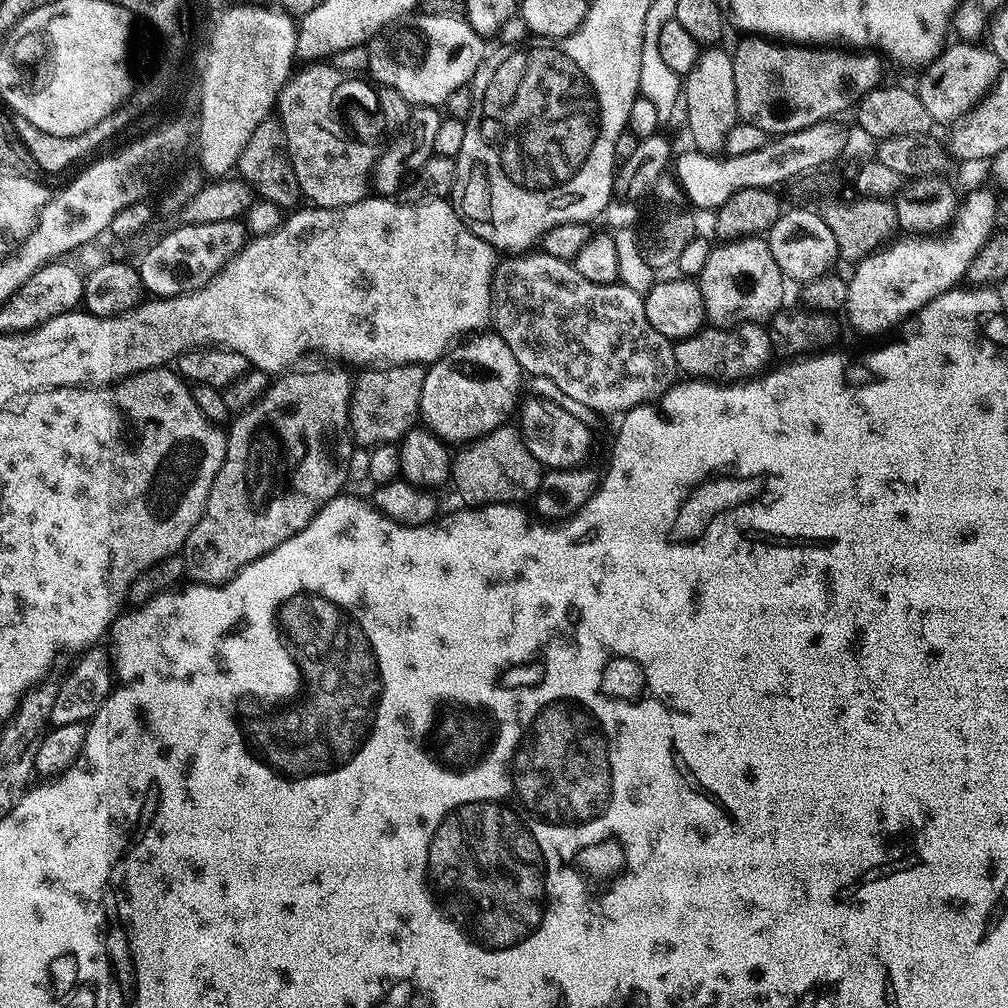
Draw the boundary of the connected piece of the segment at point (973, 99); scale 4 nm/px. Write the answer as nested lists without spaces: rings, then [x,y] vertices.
[[[949,43],[936,59],[923,65],[921,72],[924,73],[921,74],[920,81],[914,84],[916,97],[922,106],[926,106],[926,114],[930,114],[937,125],[947,125],[966,115],[992,88],[1002,71],[998,54],[994,54],[983,43],[955,43]]]

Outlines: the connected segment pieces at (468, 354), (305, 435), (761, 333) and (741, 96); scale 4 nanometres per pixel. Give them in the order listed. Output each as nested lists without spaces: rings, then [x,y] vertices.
[[[484,330],[465,339],[463,344],[464,348],[453,347],[427,365],[426,382],[422,386],[423,423],[445,442],[477,440],[495,428],[505,427],[509,423],[508,415],[517,411],[522,396],[520,363],[501,336]]]
[[[288,370],[283,374],[277,375],[268,385],[268,389],[254,401],[245,412],[239,413],[231,421],[232,429],[227,429],[226,435],[228,445],[226,446],[226,458],[214,478],[214,486],[210,486],[208,501],[204,507],[202,518],[194,530],[190,530],[188,540],[183,546],[182,555],[184,557],[184,567],[187,575],[193,581],[201,584],[223,584],[224,581],[237,576],[250,562],[270,554],[282,542],[294,538],[305,528],[311,520],[316,517],[321,508],[325,508],[336,496],[345,491],[344,486],[348,481],[348,467],[350,458],[354,449],[354,441],[351,428],[351,400],[353,392],[353,381],[348,381],[348,376],[344,372],[296,372],[297,370]]]
[[[763,323],[737,324],[734,328],[705,326],[692,336],[675,341],[672,349],[677,369],[685,377],[713,382],[739,382],[755,377],[769,367],[768,359],[774,356]]]
[[[755,34],[743,38],[731,49],[736,114],[743,123],[758,126],[758,130],[776,138],[823,125],[823,120],[847,108],[849,111],[865,94],[885,83],[886,60],[875,50],[777,42]]]

